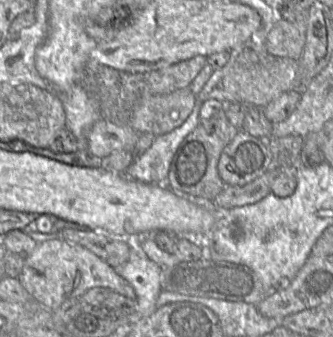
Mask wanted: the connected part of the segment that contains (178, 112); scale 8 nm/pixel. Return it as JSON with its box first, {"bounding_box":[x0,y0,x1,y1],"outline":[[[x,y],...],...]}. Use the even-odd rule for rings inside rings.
{"bounding_box":[129,87,195,137],"outline":[[[188,87],[169,94],[153,95],[134,109],[129,126],[139,134],[152,133],[156,137],[169,133],[188,118],[195,97]]]}

